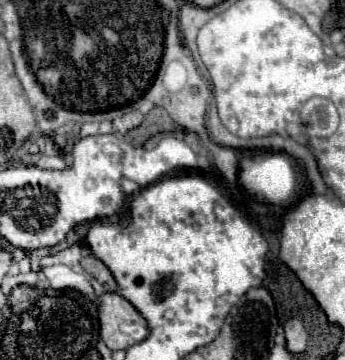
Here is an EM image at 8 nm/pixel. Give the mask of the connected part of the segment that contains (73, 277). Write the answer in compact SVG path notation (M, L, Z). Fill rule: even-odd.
M47 266L47 268L41 268L41 272L47 276L51 288L55 288L55 290L75 288L75 290L83 292L83 296L89 298L93 304L99 304L99 298L95 296L95 290L85 272L77 274L69 266Z

